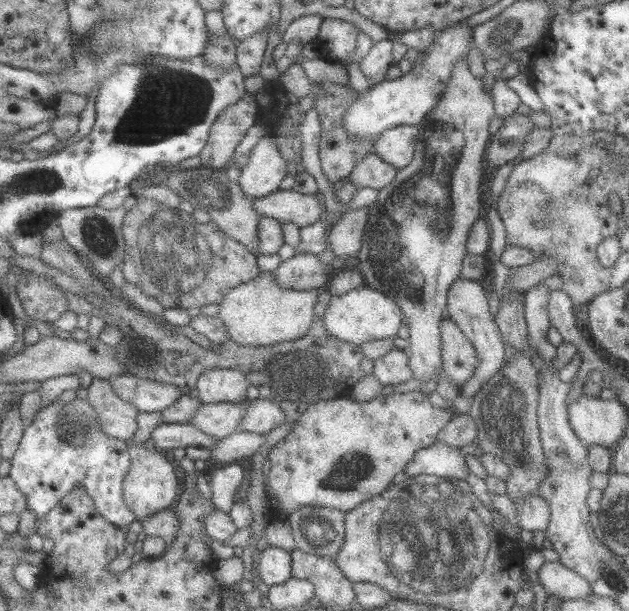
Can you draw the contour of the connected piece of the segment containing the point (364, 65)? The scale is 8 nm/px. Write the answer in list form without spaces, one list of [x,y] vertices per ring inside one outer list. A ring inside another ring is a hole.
[[[385,38],[372,42],[367,53],[358,61],[359,70],[371,85],[386,80],[385,73],[394,64],[391,47],[393,41]]]

